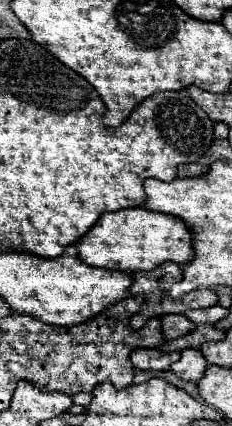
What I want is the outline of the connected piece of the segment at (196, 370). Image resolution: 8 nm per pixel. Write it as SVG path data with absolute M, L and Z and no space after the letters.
M188 348L188 350L182 352L180 360L170 366L170 370L172 370L178 378L182 378L182 380L186 380L186 382L198 382L198 380L204 376L206 366L208 366L208 362L202 358L200 350Z

